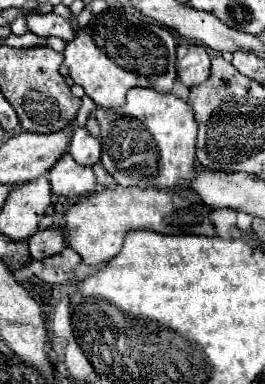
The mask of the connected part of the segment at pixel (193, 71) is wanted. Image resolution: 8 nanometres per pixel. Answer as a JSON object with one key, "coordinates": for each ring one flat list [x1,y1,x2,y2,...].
{"coordinates":[[181,43,177,47,177,73,179,81,187,87,195,87,209,77,209,55,205,47,195,43]]}

